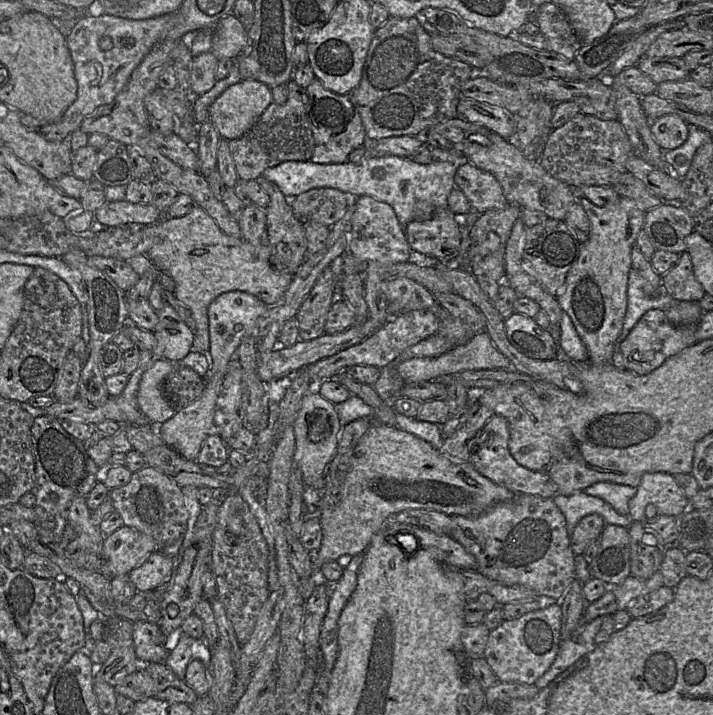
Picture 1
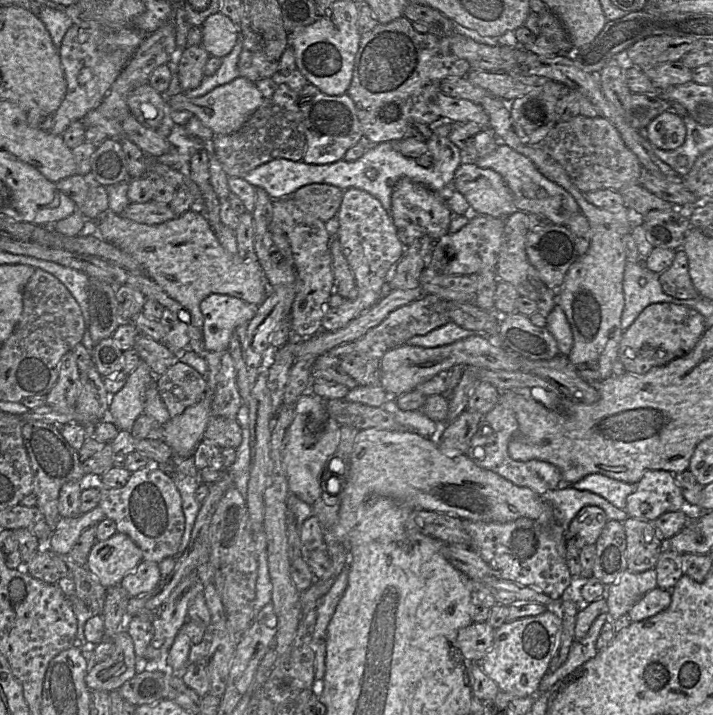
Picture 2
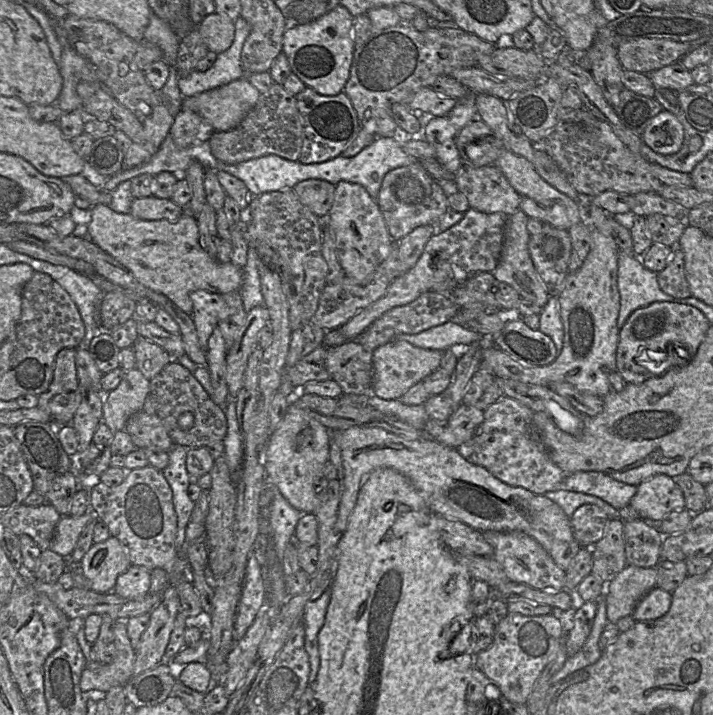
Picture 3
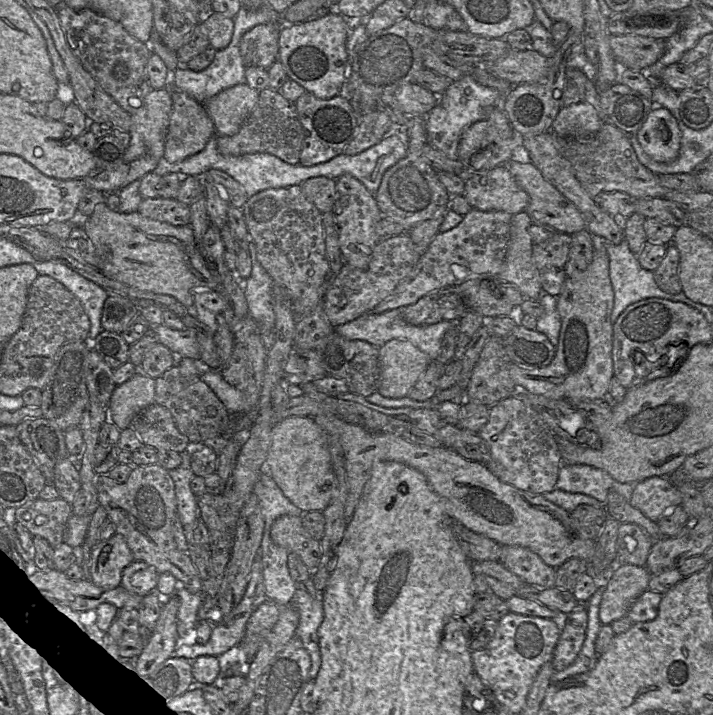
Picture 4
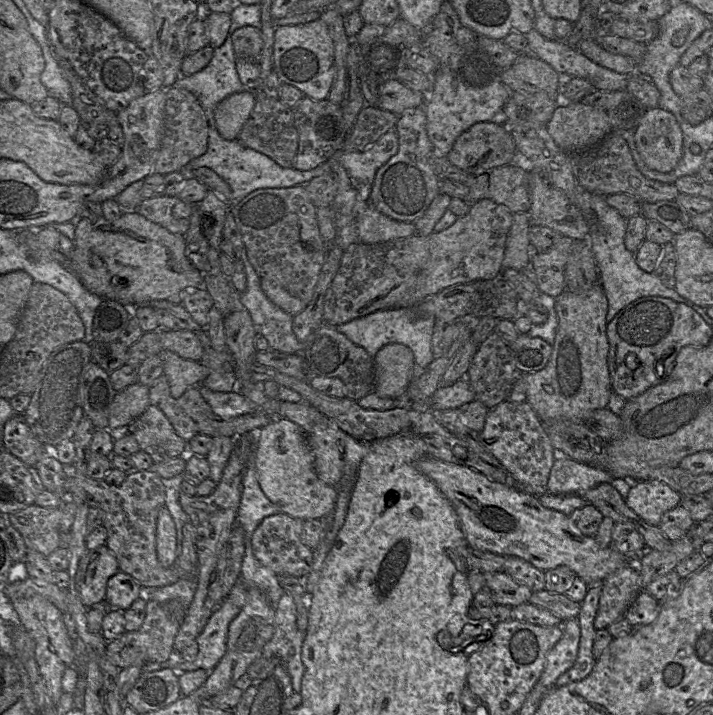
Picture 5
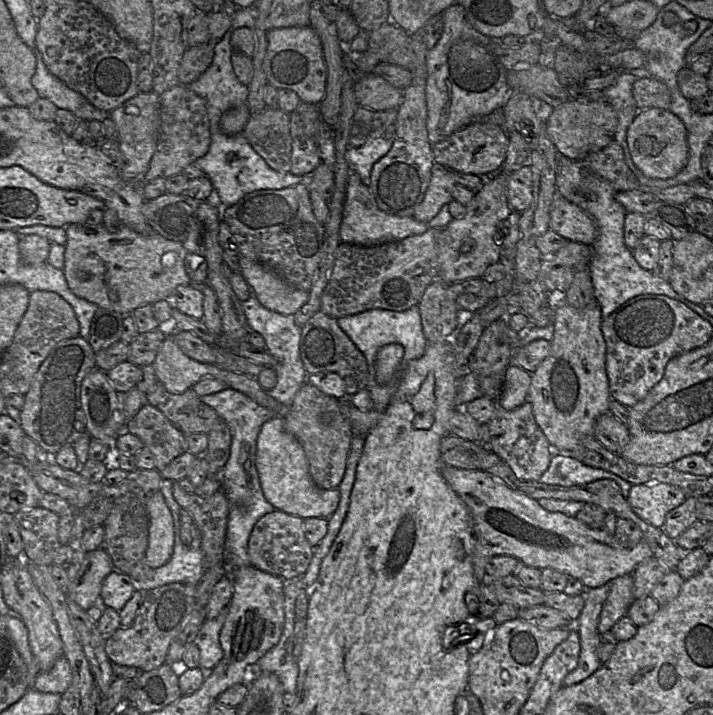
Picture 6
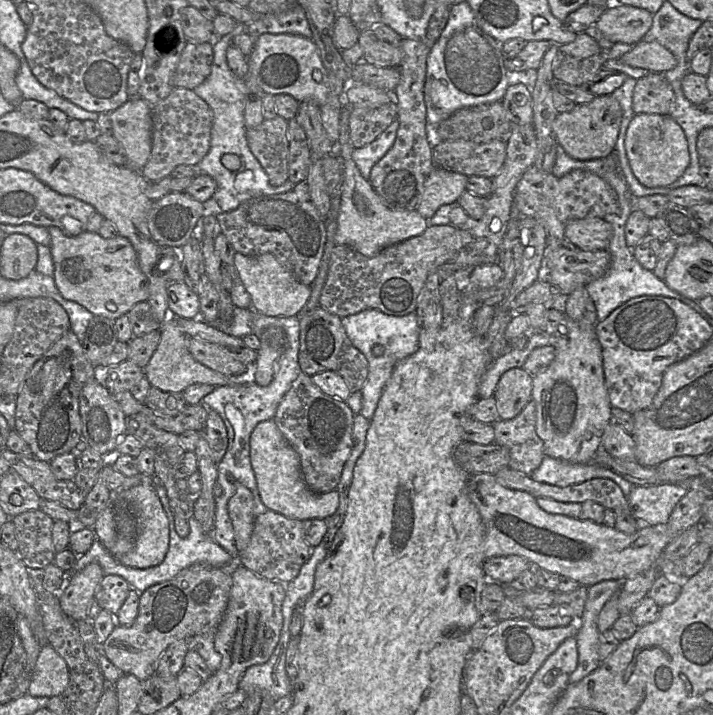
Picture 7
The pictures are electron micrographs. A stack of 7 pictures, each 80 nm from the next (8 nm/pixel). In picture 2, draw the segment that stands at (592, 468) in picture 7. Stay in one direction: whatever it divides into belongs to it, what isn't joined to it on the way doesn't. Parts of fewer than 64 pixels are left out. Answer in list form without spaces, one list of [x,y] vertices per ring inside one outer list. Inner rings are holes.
[[[590,474],[572,484],[580,491],[588,491],[601,496],[620,510],[626,510],[627,498],[635,492],[637,484],[628,484],[601,474]]]

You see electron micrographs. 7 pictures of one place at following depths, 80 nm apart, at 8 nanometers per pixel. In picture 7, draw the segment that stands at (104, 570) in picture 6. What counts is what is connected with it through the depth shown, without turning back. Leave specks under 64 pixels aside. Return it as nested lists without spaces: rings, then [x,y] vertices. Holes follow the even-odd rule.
[[[90,563],[79,572],[67,576],[65,589],[57,593],[62,611],[72,620],[88,620],[88,608],[104,577],[97,563]]]

